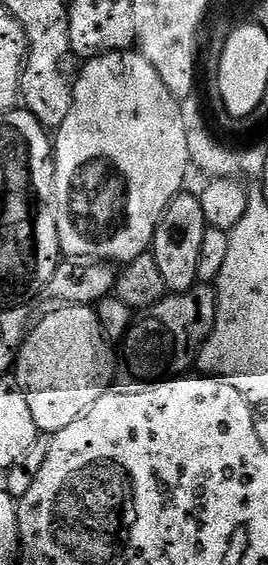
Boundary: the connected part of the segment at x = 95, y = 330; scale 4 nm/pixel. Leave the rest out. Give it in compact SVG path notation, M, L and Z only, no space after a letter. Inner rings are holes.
M68 304L58 306L42 321L35 323L27 331L22 347L18 349L16 361L16 378L28 398L28 407L32 409L32 418L36 418L39 433L53 434L64 430L64 426L72 426L76 418L80 418L104 393L111 391L116 372L116 356L110 353L111 345L102 335L102 327L98 321L97 311L85 304Z

